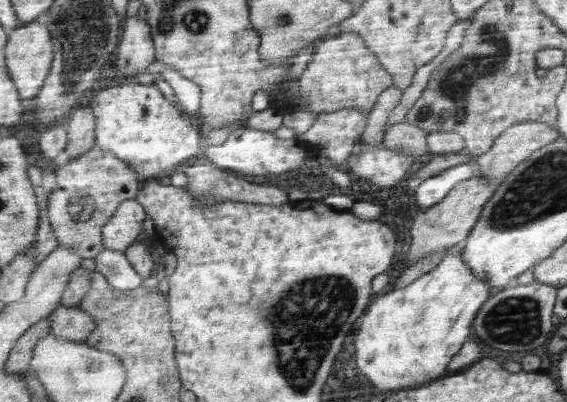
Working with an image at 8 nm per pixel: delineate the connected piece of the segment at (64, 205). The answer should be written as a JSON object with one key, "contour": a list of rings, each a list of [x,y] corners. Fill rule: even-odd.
{"contour":[[[99,146],[67,161],[62,167],[53,165],[51,168],[56,173],[58,184],[51,193],[48,214],[51,218],[53,230],[57,230],[59,244],[60,246],[75,248],[83,258],[97,260],[97,256],[106,249],[104,243],[105,225],[117,214],[123,202],[136,199],[141,191],[142,180],[139,178],[139,173],[129,167],[127,161],[119,158],[109,150],[101,149]]]}

